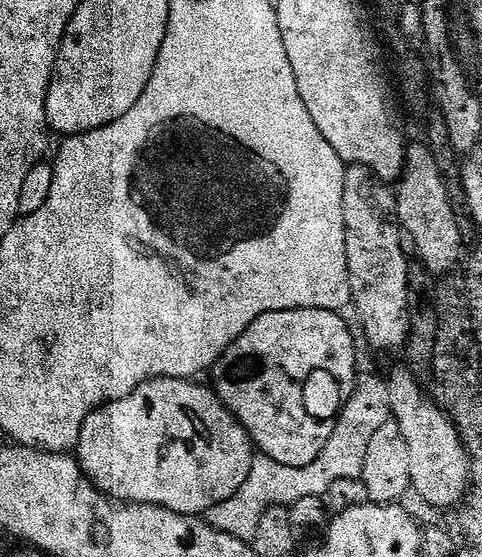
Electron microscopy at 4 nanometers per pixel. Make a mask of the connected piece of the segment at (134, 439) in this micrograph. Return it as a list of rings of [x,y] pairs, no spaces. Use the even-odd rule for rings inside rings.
[[[157,377],[157,378],[155,378],[155,379],[153,379],[153,380],[151,380],[151,381],[144,381],[144,382],[142,382],[142,383],[141,383],[141,385],[140,385],[140,387],[139,387],[139,388],[138,388],[138,389],[136,389],[136,390],[135,390],[135,391],[134,391],[134,392],[133,392],[133,393],[127,393],[127,395],[125,395],[125,397],[123,397],[123,398],[122,398],[122,399],[118,399],[118,400],[117,400],[117,401],[109,401],[109,402],[108,402],[108,404],[106,404],[106,405],[102,405],[102,406],[100,406],[100,408],[99,408],[99,409],[95,409],[95,410],[94,410],[94,411],[93,411],[93,412],[92,412],[92,413],[91,413],[91,415],[90,415],[90,416],[89,416],[89,417],[88,417],[88,418],[87,418],[87,419],[85,419],[85,421],[84,421],[84,425],[83,425],[83,427],[81,427],[81,428],[80,428],[80,443],[79,443],[79,446],[78,446],[78,460],[79,460],[79,463],[80,463],[80,467],[81,467],[81,470],[82,470],[82,472],[83,472],[83,474],[84,474],[84,476],[85,476],[85,478],[87,478],[87,480],[88,480],[88,481],[89,481],[89,482],[91,482],[91,484],[92,484],[92,485],[93,485],[93,486],[95,486],[95,488],[96,488],[96,489],[97,489],[97,490],[99,490],[99,492],[100,492],[100,493],[101,493],[101,494],[103,494],[103,496],[104,496],[104,493],[105,493],[105,495],[106,495],[106,496],[108,496],[108,497],[105,497],[105,498],[108,498],[108,499],[115,499],[115,500],[116,500],[116,501],[117,501],[117,502],[120,502],[120,503],[135,503],[135,504],[138,504],[138,505],[156,505],[156,506],[159,506],[159,507],[160,507],[160,508],[162,508],[162,509],[169,509],[169,511],[171,511],[171,512],[172,512],[172,513],[183,513],[183,514],[185,514],[185,515],[200,515],[200,514],[203,514],[203,512],[202,512],[202,511],[203,511],[203,509],[208,509],[208,508],[210,508],[210,507],[211,507],[211,505],[220,505],[220,504],[222,504],[222,503],[223,503],[223,501],[224,501],[224,504],[225,504],[225,503],[228,503],[228,502],[231,502],[231,499],[232,499],[232,496],[233,496],[233,495],[235,495],[235,493],[237,493],[237,492],[238,492],[238,491],[239,491],[239,489],[240,489],[240,488],[241,488],[241,487],[242,487],[242,483],[246,483],[246,479],[247,479],[247,478],[248,478],[248,472],[249,472],[249,471],[250,471],[250,467],[251,467],[251,466],[252,466],[252,458],[253,458],[253,456],[254,456],[254,446],[253,446],[253,444],[252,444],[252,440],[251,440],[251,439],[249,439],[249,438],[248,438],[248,433],[247,433],[247,432],[246,432],[246,431],[245,431],[245,430],[244,430],[244,428],[242,428],[242,426],[241,426],[241,425],[239,425],[239,423],[237,423],[237,421],[236,421],[236,418],[235,418],[235,417],[233,417],[233,416],[232,416],[232,414],[231,414],[231,413],[230,413],[230,412],[229,412],[229,410],[228,410],[228,409],[227,409],[227,408],[225,408],[225,406],[224,406],[224,404],[222,404],[222,402],[220,402],[220,398],[219,398],[219,397],[217,397],[217,396],[216,396],[216,394],[215,394],[215,392],[213,392],[213,390],[212,390],[212,389],[211,389],[211,388],[209,388],[209,386],[208,386],[208,385],[207,385],[207,384],[205,384],[205,385],[206,385],[206,386],[204,386],[204,385],[195,385],[195,383],[194,383],[194,382],[195,382],[195,380],[192,380],[192,379],[177,379],[177,378],[174,378],[174,377]],[[184,413],[185,413],[185,415],[186,415],[186,416],[188,416],[188,417],[189,417],[189,419],[190,419],[190,420],[192,420],[192,421],[196,421],[196,420],[200,420],[200,421],[208,421],[208,426],[206,426],[206,427],[205,427],[205,429],[204,429],[204,425],[203,425],[203,423],[202,423],[202,422],[200,422],[200,421],[196,421],[196,422],[192,422],[192,421],[184,421]],[[203,429],[204,429],[204,433],[205,433],[205,435],[206,435],[206,436],[208,436],[208,438],[204,438],[204,437],[200,437],[200,438],[198,438],[198,439],[197,439],[197,441],[192,441],[192,440],[194,440],[194,439],[195,439],[195,437],[196,437],[196,433],[200,433],[200,432],[202,432],[202,431],[203,431]]]

